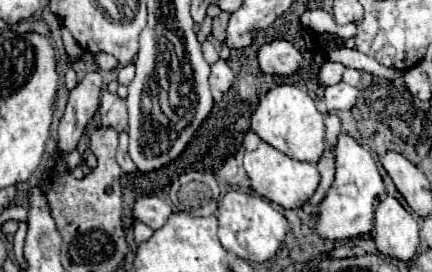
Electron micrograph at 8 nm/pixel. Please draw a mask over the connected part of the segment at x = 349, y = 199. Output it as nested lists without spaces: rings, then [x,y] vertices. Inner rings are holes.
[[[340,133],[338,143],[334,147],[336,157],[336,179],[318,205],[320,213],[316,219],[316,233],[322,239],[348,241],[358,239],[362,235],[372,235],[374,231],[374,203],[384,193],[384,183],[378,173],[374,157],[350,135]]]

